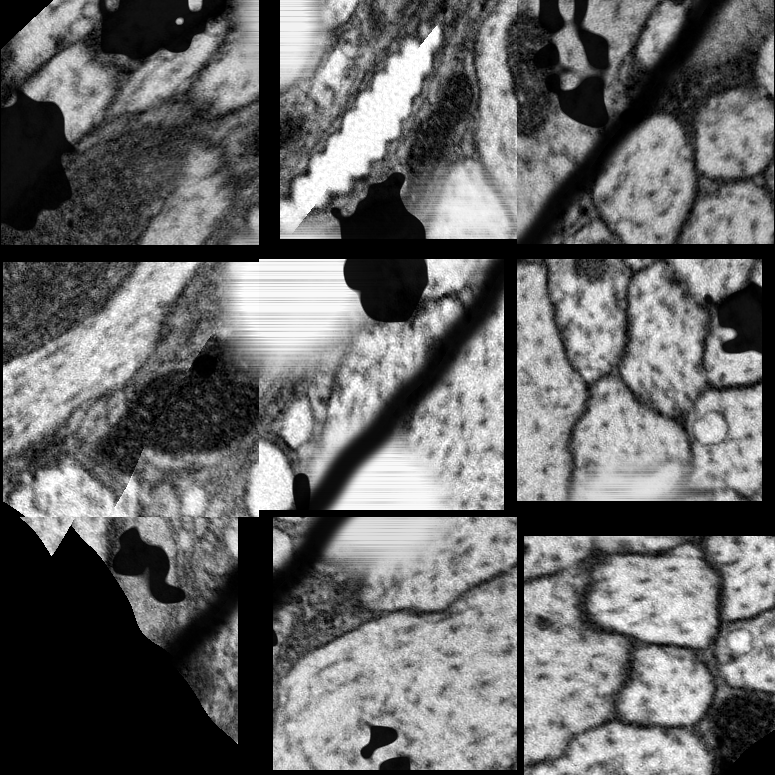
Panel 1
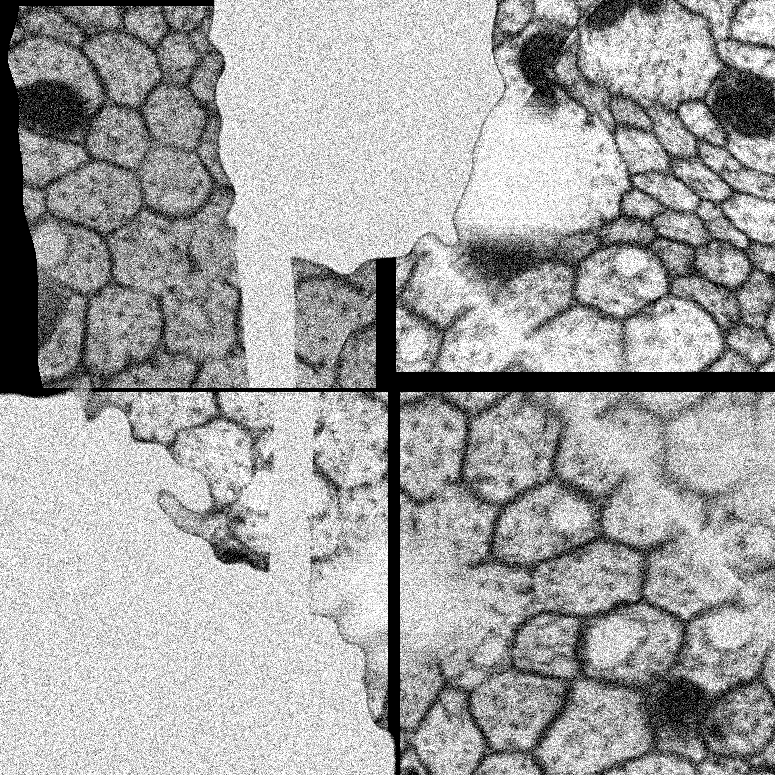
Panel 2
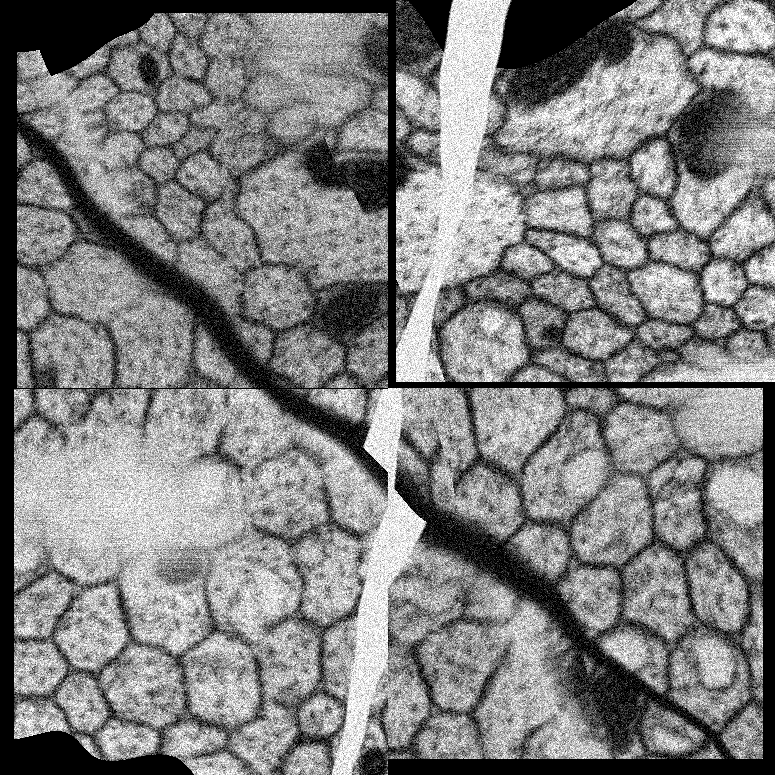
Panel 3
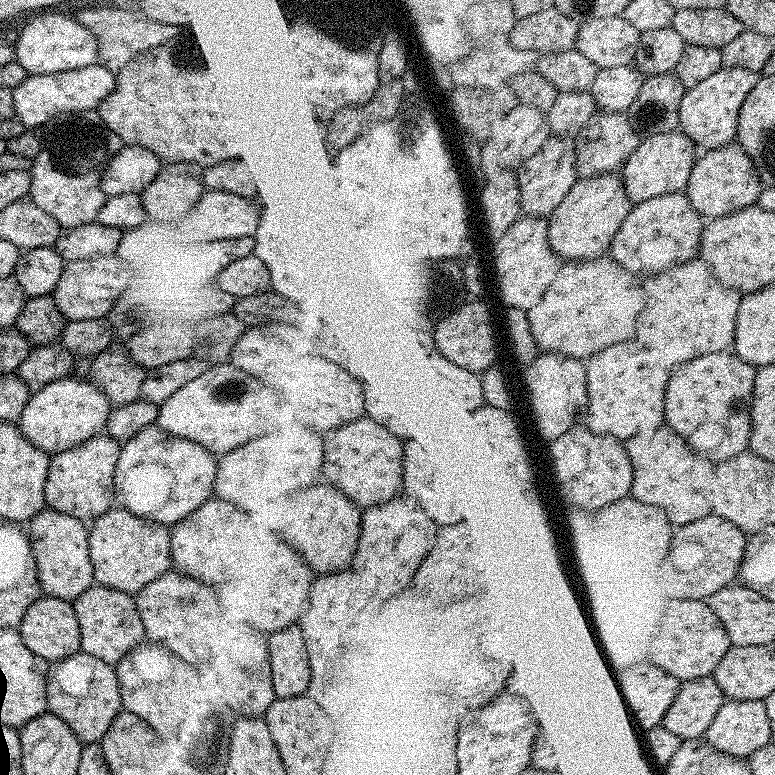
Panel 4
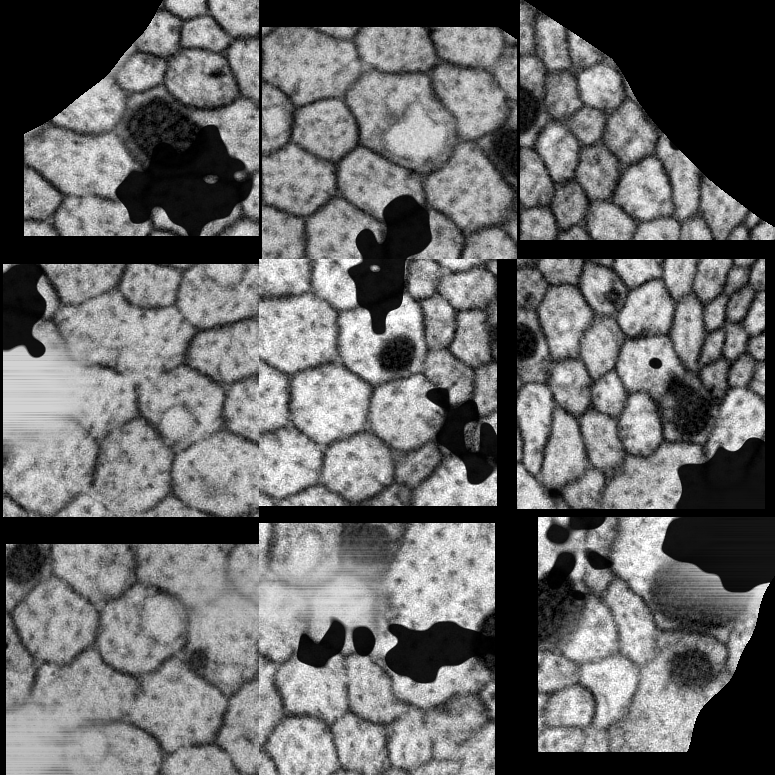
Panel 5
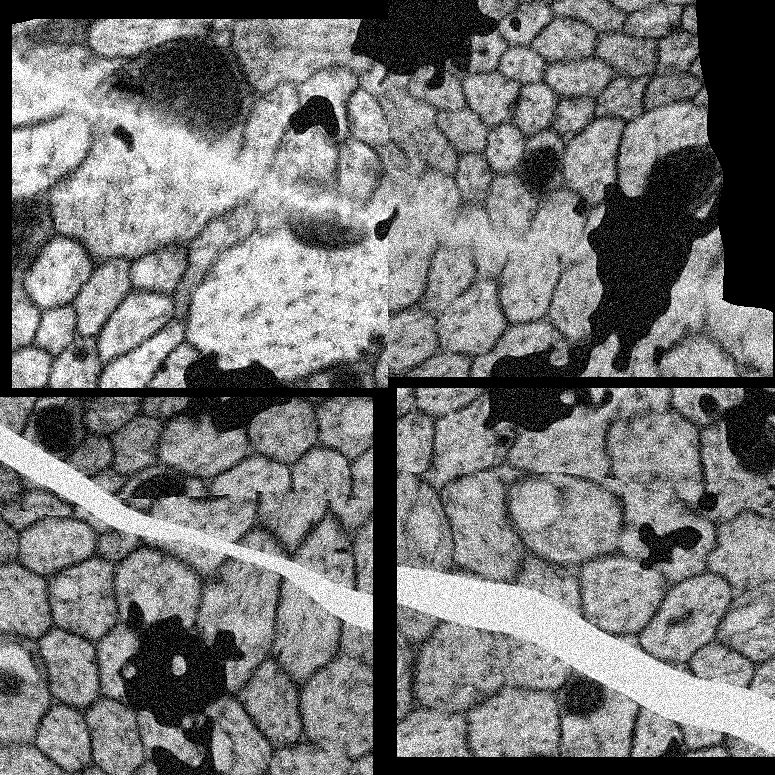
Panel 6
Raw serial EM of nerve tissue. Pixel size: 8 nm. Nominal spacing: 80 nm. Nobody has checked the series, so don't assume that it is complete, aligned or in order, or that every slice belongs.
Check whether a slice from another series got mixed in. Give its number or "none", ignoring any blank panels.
1

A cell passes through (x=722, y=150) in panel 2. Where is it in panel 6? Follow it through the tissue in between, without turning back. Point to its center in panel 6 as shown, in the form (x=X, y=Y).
(x=56, y=330)

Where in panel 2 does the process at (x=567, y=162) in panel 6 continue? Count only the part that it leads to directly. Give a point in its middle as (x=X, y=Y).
(x=129, y=73)

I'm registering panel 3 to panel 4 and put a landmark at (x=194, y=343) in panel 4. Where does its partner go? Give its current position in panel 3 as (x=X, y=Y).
(x=561, y=340)

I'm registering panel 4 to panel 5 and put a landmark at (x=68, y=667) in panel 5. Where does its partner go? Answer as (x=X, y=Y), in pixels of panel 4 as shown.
(x=658, y=505)

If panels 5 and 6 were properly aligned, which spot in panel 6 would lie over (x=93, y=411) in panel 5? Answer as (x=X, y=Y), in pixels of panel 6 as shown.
(x=446, y=735)

